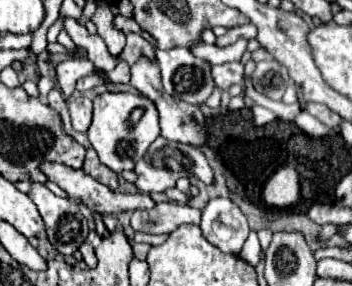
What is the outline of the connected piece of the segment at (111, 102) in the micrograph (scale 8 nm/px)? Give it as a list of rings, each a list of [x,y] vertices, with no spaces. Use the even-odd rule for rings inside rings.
[[[104,92],[94,98],[94,120],[88,128],[88,140],[98,152],[100,162],[120,174],[124,170],[132,170],[134,164],[142,160],[150,144],[160,136],[158,120],[158,110],[146,96],[132,92]]]

